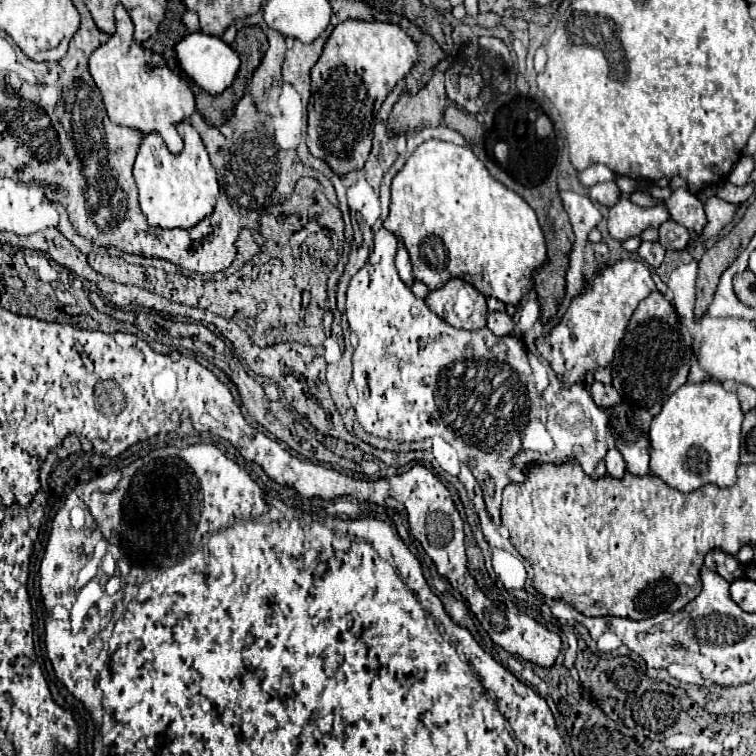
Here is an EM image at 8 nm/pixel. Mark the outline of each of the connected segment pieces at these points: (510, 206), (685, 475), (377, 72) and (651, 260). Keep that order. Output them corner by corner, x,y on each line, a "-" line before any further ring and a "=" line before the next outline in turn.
439,139
421,143
403,169
393,177
389,209
389,217
383,221
385,229
403,241
413,263
413,279
425,283
431,291
443,287
453,277
469,283
473,283
475,277
481,277
481,285
477,285
477,289
485,297
517,305
521,301
523,287
531,289
535,267
539,267
547,257
543,231
537,223
535,211
515,191
493,179
469,145
459,147
=
709,379
703,383
681,385
681,389
669,395
661,413
651,421
651,473
683,493
695,491
707,483
731,487
737,479
741,423
743,413
737,395
727,391
719,381
=
347,19
339,23
329,35
319,61
311,69
309,135
307,135
309,151
315,157
323,159
337,175
361,169
371,151
371,139
373,139
371,133
375,115
381,103
385,101
387,93
395,87
399,79
405,77
405,73
409,73
415,61
417,61
417,45
399,25
387,21
361,21
361,19
=
641,243
641,247
637,249
639,257
649,263
651,267
659,267
663,263
663,255
665,255
665,249
661,247
661,243

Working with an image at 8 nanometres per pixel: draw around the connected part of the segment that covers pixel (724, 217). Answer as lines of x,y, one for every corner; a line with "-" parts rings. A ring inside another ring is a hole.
711,197
707,199
705,203
705,213
707,213
707,225
703,229
703,237
713,237
717,235
725,223
729,223
735,215
735,209
737,205
731,205
731,203
725,203
717,197

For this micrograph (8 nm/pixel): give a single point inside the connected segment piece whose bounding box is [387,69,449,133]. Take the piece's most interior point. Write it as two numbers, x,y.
424,109

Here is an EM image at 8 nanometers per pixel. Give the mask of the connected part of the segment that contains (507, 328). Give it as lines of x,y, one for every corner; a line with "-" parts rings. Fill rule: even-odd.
495,311
495,313
489,313
489,315
487,315
487,327
489,327
497,337
503,337
503,335
509,335
515,325
513,325
513,321
511,321
511,317
509,317
507,313

